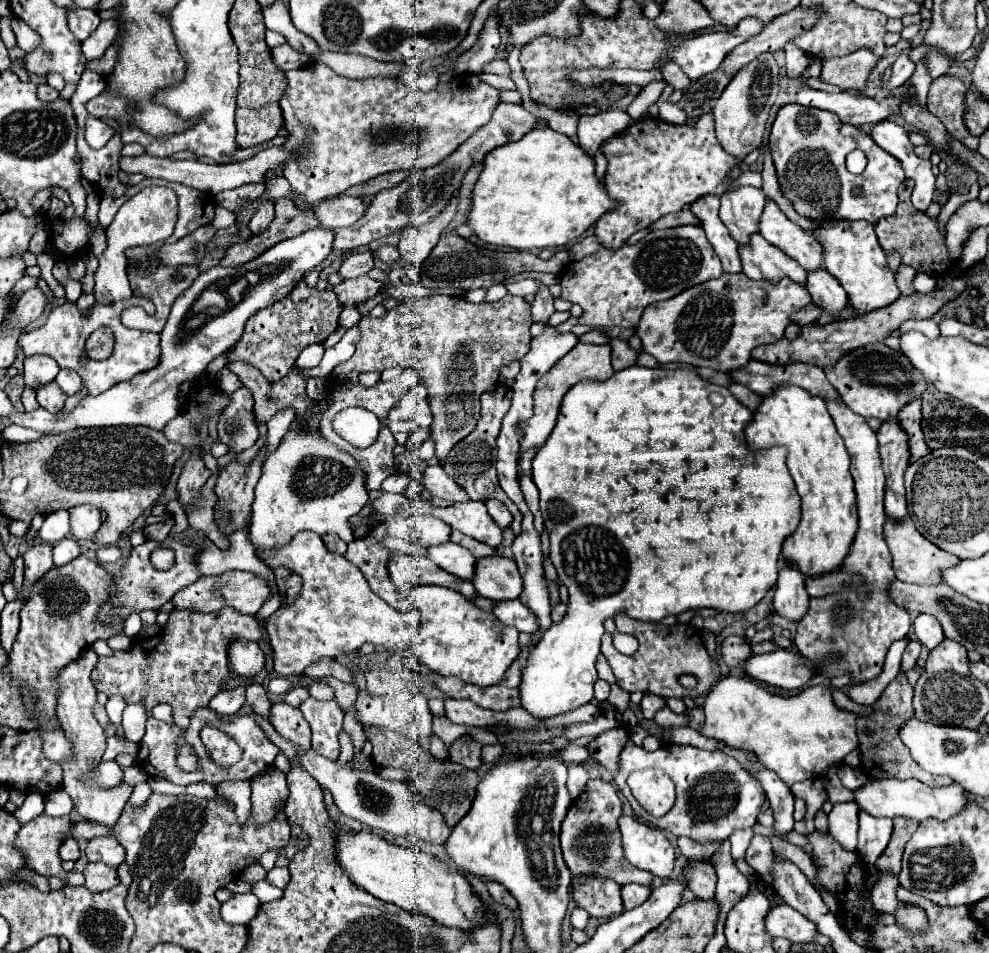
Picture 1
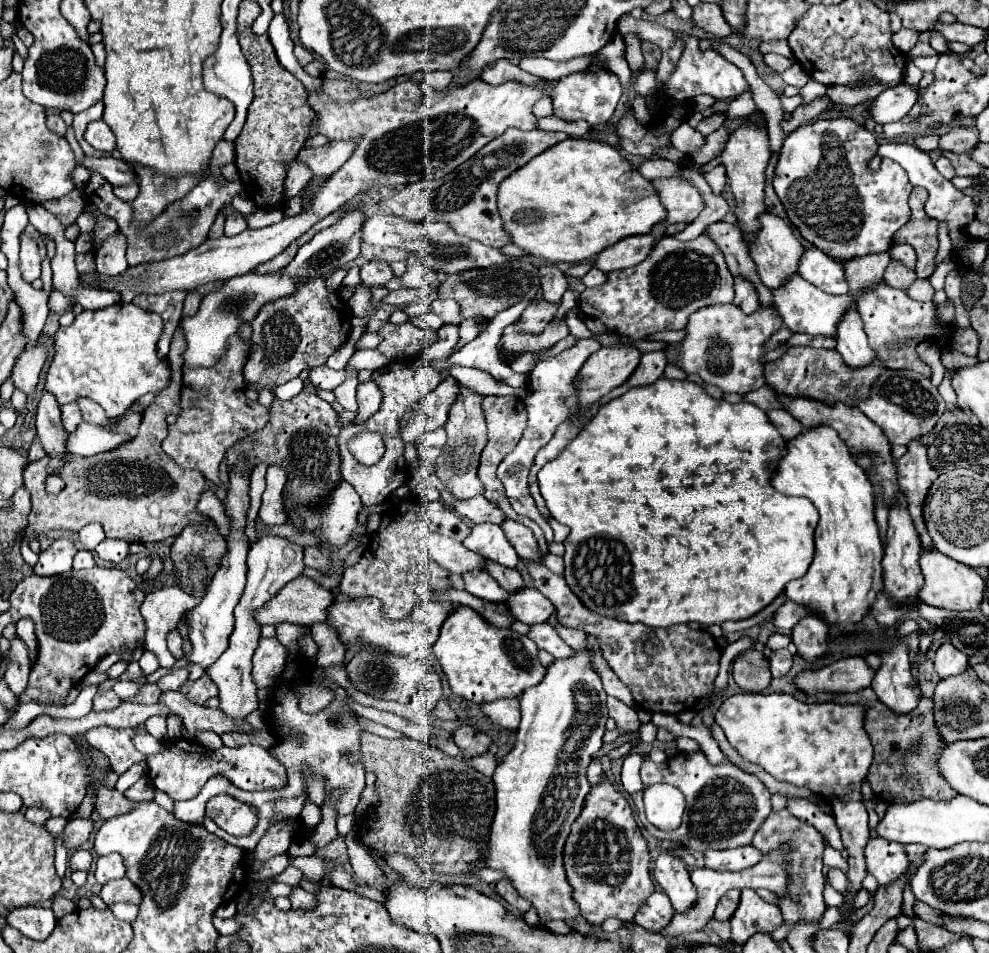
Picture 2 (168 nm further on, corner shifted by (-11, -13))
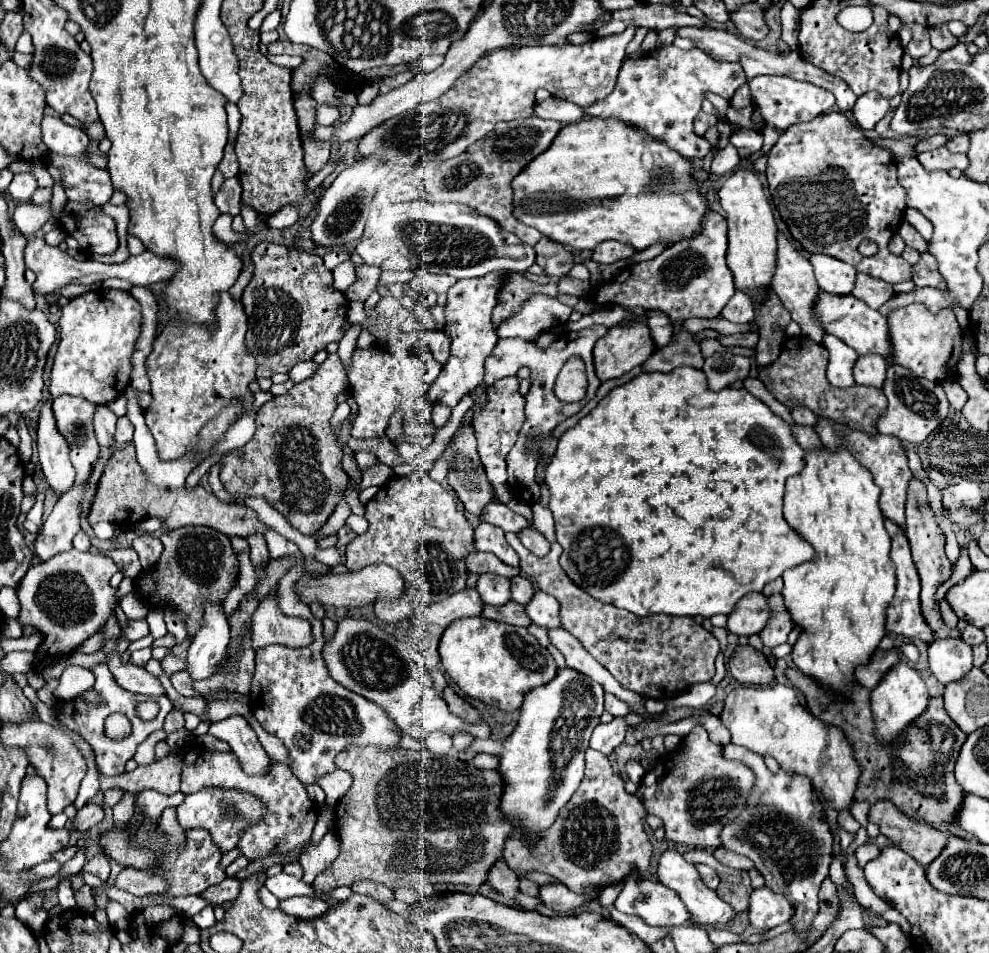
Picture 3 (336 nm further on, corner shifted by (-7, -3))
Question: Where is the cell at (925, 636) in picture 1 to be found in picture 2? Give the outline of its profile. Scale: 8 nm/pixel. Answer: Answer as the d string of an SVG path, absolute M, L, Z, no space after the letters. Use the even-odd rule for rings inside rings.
M945 642L935 654L935 672L941 680L963 674L969 668L969 656L959 652L951 642Z

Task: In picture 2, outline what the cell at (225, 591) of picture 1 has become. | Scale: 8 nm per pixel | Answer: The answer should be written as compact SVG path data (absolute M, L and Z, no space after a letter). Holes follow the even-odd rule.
M299 576L289 582L273 600L269 600L255 618L259 624L303 624L311 626L315 622L327 620L327 608L335 602L335 594L323 588L309 576Z

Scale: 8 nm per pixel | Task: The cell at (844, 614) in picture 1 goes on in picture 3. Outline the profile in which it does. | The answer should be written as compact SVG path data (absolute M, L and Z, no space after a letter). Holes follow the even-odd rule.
M897 662L883 678L881 682L871 690L871 710L875 716L875 726L877 726L877 738L881 742L891 742L901 734L901 730L919 714L923 714L925 706L929 700L929 692L925 688L923 678L919 672L915 672L911 666L905 662Z

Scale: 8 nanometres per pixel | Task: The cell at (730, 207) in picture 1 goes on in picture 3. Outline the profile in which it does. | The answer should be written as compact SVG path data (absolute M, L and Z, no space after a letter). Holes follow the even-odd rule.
M781 232L777 234L777 266L775 266L775 274L771 278L771 290L779 296L779 300L783 302L783 306L791 312L791 318L801 326L803 336L807 336L813 342L821 344L821 338L825 336L825 332L821 330L821 326L811 316L811 308L813 308L817 290L819 290L817 280L813 276L813 266L811 266L809 258L805 258L803 252L795 250L795 246L791 244L791 240L785 238Z

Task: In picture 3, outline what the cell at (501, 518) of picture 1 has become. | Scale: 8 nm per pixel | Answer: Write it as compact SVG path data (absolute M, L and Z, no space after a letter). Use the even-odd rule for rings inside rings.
M527 526L527 528L523 528L519 534L519 540L523 542L523 546L527 548L527 550L531 550L535 556L545 556L547 552L549 552L549 542L545 540L545 536L541 534L541 532L537 532L533 526Z

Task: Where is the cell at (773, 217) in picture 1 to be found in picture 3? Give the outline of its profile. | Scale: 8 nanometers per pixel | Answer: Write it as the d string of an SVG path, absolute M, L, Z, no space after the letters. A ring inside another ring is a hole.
M811 254L809 256L815 280L821 290L827 290L829 294L849 294L855 284L857 270L837 258L831 258L827 254Z

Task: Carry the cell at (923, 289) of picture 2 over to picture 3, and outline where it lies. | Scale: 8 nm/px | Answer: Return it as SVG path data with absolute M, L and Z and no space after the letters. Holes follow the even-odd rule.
M843 112L819 114L819 118L813 118L803 126L791 126L791 130L785 130L769 152L767 180L775 208L779 210L783 222L789 226L793 238L807 252L829 254L855 266L859 272L881 278L889 284L911 280L911 264L887 250L887 242L899 230L907 206L907 192L903 186L899 186L895 158L885 146L879 146L875 140L867 138L863 130L855 126ZM863 240L877 242L879 252L869 258L859 254L857 246Z

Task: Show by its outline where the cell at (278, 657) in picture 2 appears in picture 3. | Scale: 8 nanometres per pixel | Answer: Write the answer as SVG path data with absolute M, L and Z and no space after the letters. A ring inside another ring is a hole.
M263 598L257 612L253 614L253 630L251 630L251 646L259 650L269 644L285 644L285 646L307 646L313 642L311 624L301 618L283 616L277 608L277 600Z

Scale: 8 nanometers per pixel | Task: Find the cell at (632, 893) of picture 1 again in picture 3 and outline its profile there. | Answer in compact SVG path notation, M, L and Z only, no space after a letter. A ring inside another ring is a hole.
M637 872L627 876L625 886L615 900L617 910L643 918L649 926L683 926L691 916L681 898L661 882L641 879Z

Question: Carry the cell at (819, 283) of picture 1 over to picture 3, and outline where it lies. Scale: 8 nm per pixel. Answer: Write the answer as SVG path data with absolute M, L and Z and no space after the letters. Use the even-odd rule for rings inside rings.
M861 354L855 360L855 370L853 370L855 382L881 388L883 380L885 380L885 368L887 368L887 362L885 362L883 356Z

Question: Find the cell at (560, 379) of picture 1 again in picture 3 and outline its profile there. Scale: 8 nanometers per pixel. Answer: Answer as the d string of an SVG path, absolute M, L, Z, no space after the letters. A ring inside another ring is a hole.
M639 322L635 326L613 326L597 340L593 350L595 374L601 382L619 378L641 366L655 350L649 326Z

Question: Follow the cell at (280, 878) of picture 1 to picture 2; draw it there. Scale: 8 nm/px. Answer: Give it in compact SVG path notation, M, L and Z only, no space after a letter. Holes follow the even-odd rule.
M301 886L293 888L293 894L289 896L293 910L313 910L317 906L317 896L311 892L305 892Z

